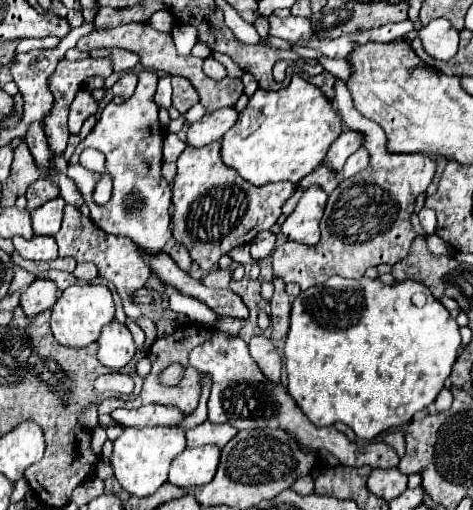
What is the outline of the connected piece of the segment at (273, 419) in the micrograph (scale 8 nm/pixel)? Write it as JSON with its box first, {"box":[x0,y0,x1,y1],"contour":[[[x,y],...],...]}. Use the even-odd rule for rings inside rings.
{"box":[189,330,399,468],"contour":[[[215,330],[211,338],[197,346],[189,354],[189,362],[197,372],[207,372],[213,378],[211,398],[209,398],[209,422],[221,424],[229,422],[237,430],[253,430],[253,428],[281,428],[299,438],[299,442],[311,450],[327,450],[341,460],[345,466],[369,466],[369,468],[393,468],[399,464],[399,456],[385,442],[371,444],[355,444],[349,442],[345,434],[337,432],[335,426],[317,428],[303,414],[297,404],[289,398],[283,386],[269,386],[265,376],[261,374],[255,360],[249,356],[247,342],[235,334]]]}

